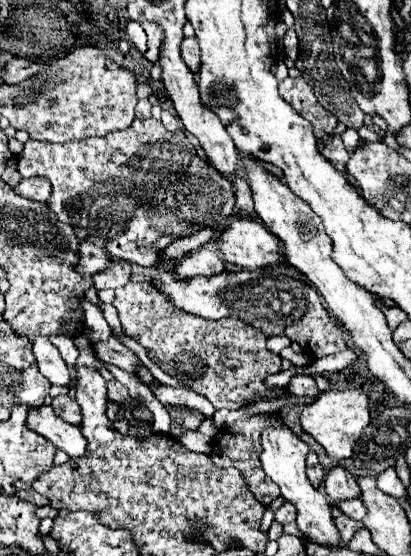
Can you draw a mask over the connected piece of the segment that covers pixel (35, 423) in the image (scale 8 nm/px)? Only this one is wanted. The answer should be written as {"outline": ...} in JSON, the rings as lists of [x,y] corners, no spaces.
{"outline":[[[41,404],[27,414],[27,428],[47,438],[55,448],[65,450],[71,458],[83,456],[87,448],[87,440],[81,434],[79,426],[73,426],[59,418],[51,406]]]}

